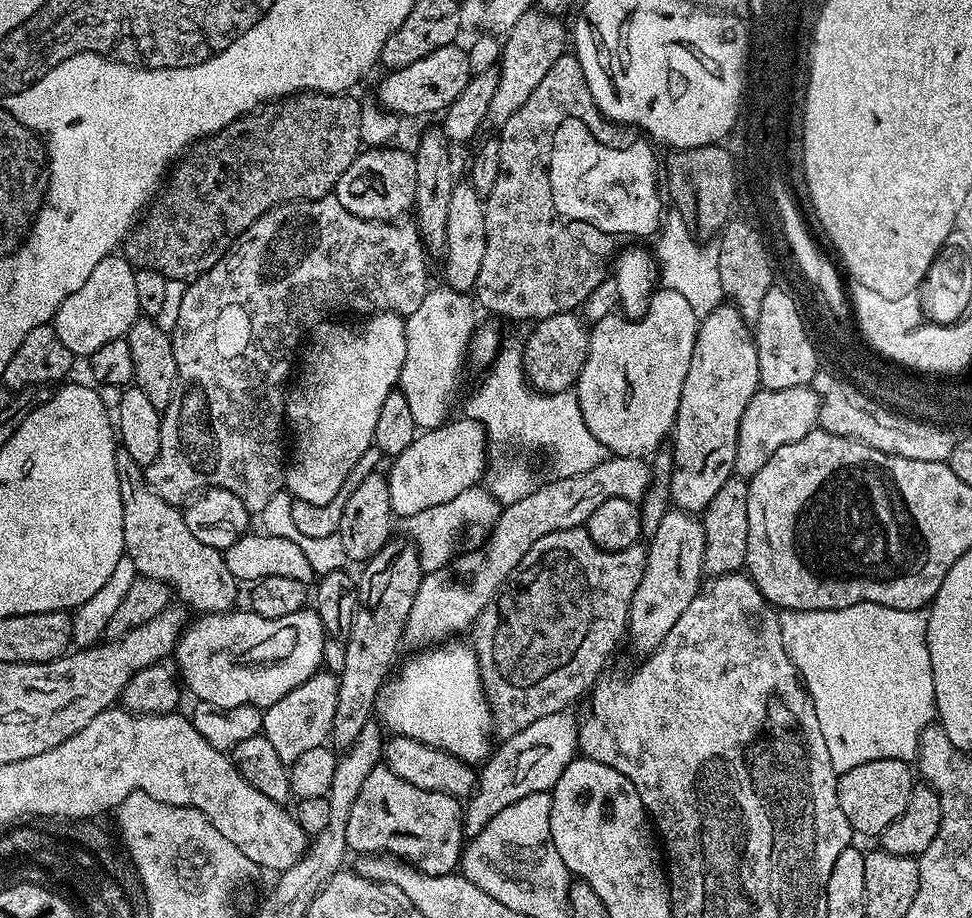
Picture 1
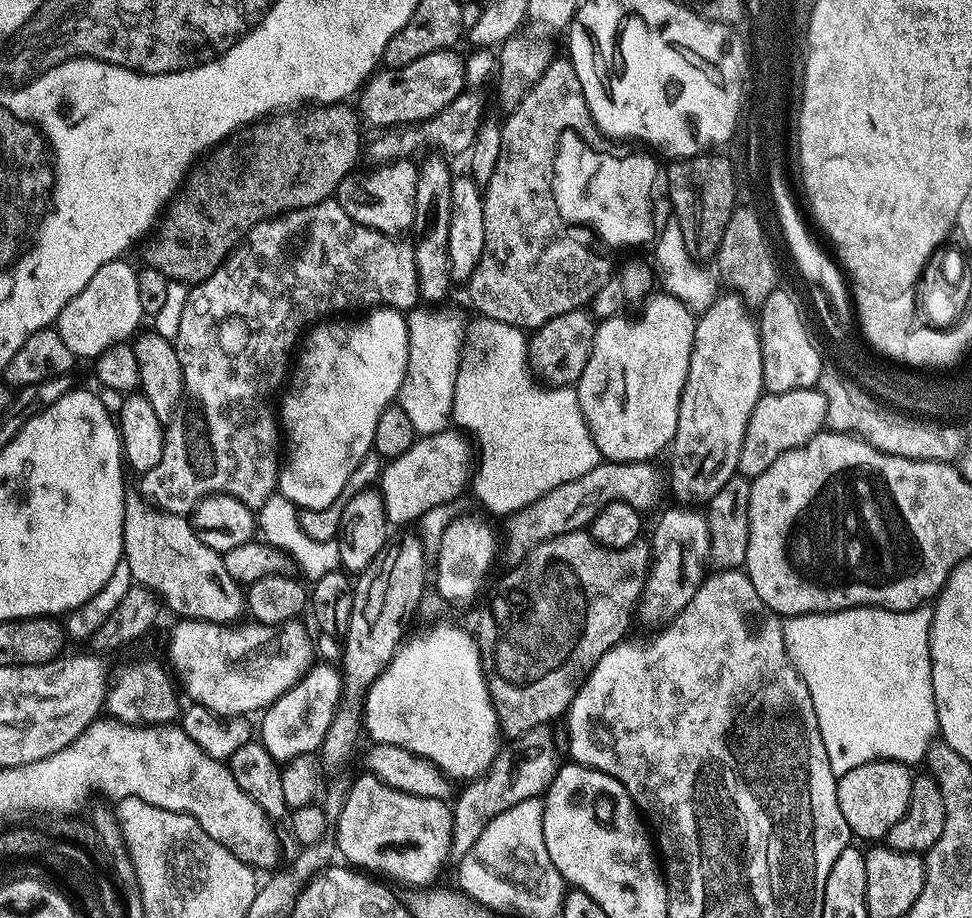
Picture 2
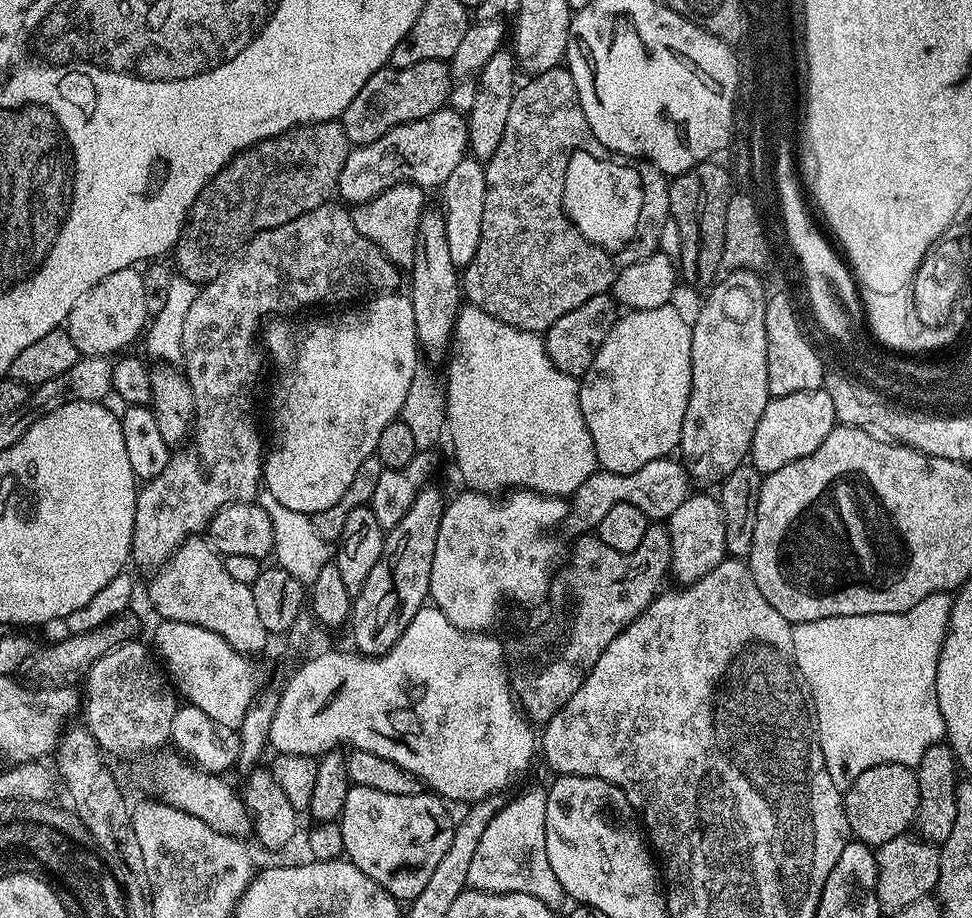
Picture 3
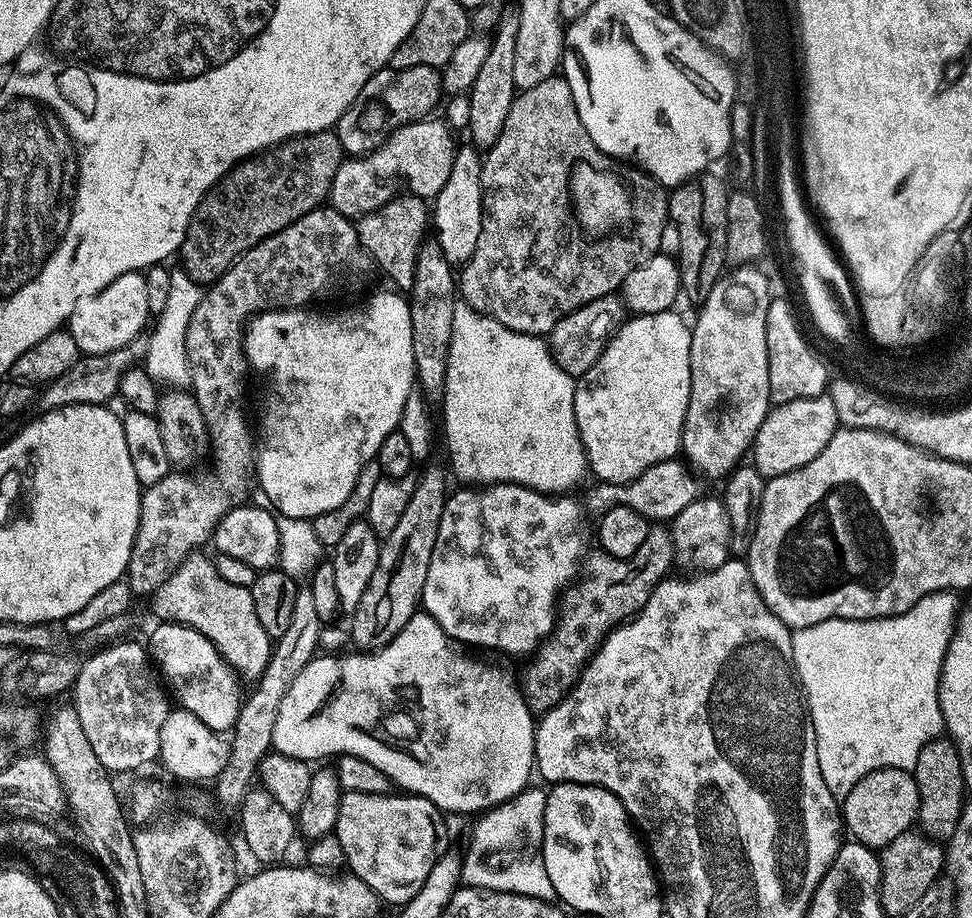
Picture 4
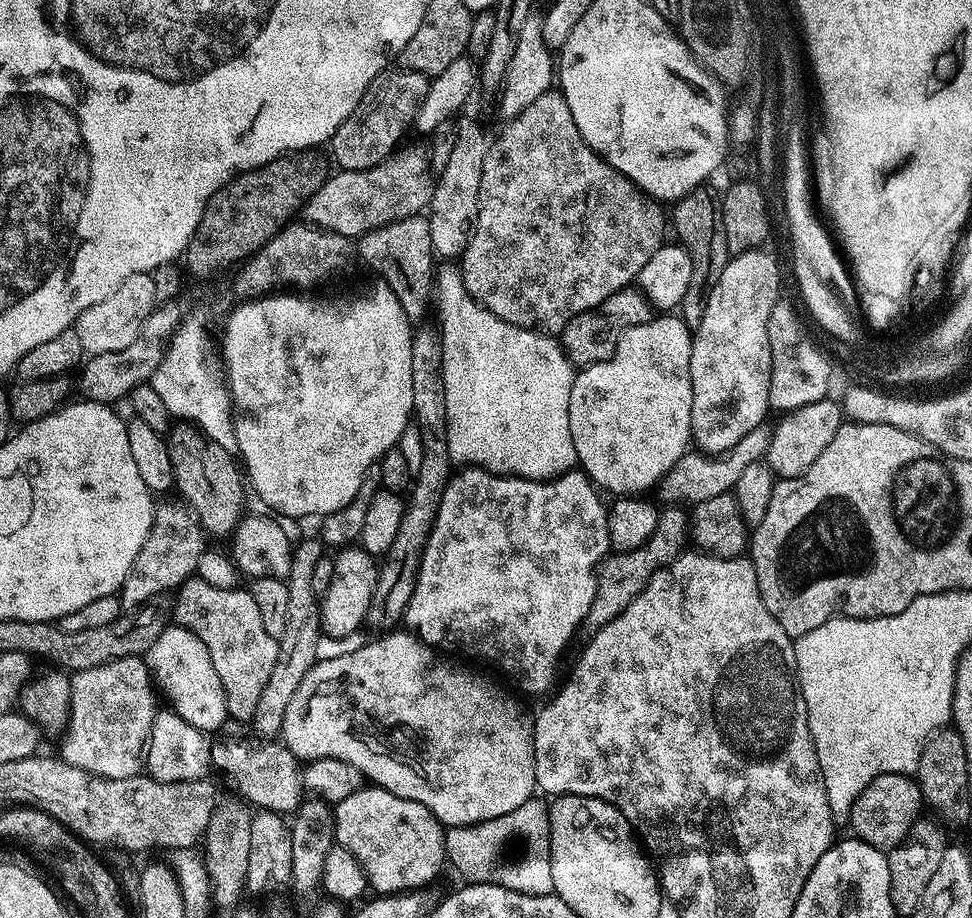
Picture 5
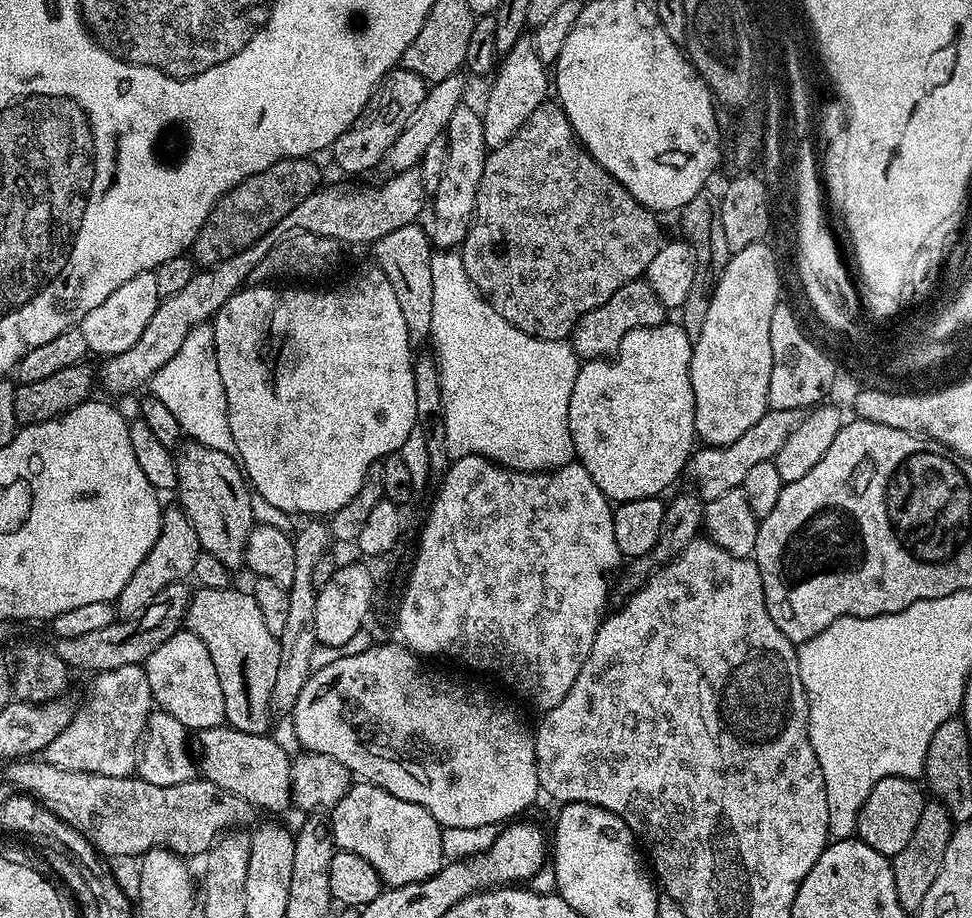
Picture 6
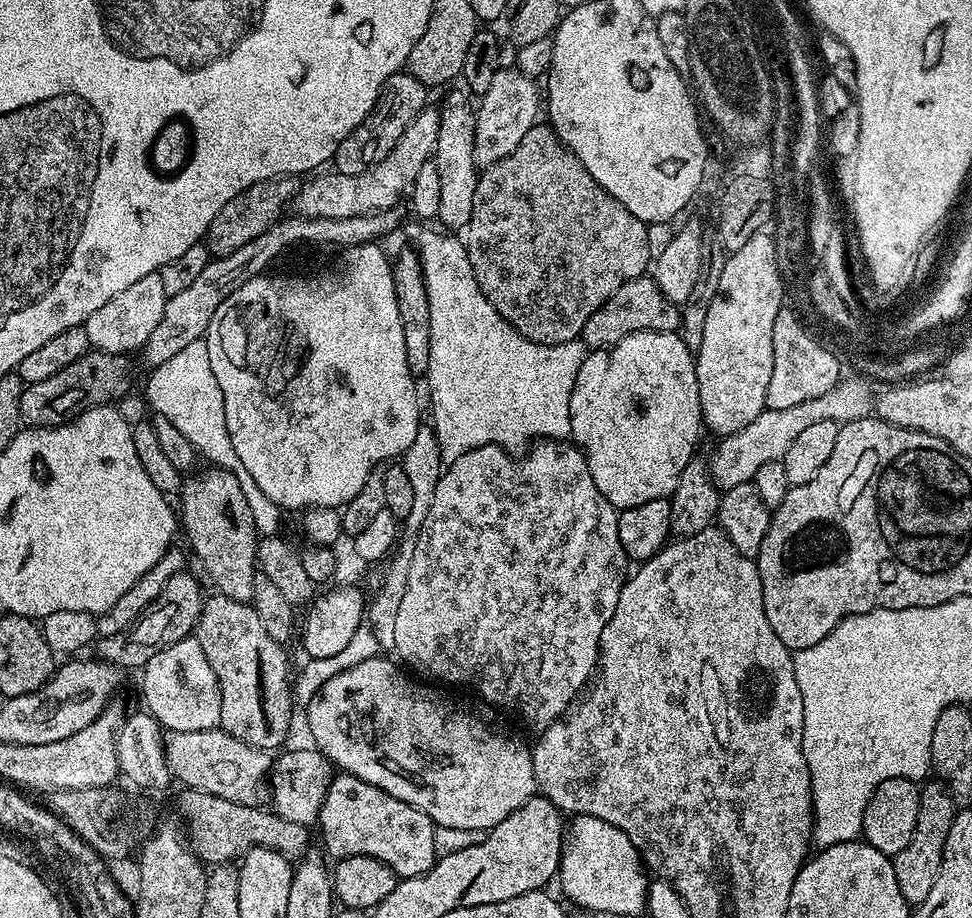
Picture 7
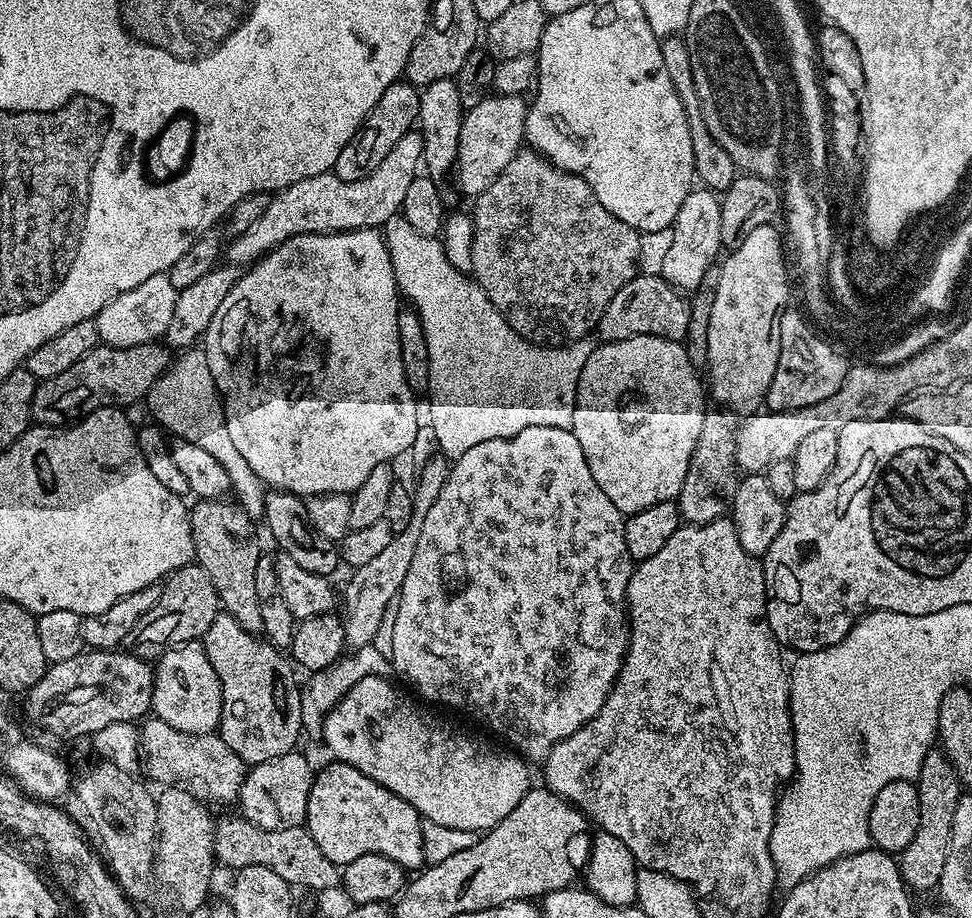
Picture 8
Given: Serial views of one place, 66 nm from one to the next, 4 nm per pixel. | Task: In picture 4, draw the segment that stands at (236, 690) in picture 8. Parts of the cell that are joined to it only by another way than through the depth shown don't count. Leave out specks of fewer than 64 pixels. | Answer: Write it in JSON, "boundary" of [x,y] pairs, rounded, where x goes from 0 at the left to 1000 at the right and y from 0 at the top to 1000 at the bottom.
{"boundary":[[[194,603],[191,612],[154,650],[156,667],[165,678],[189,680],[204,686],[224,708],[244,737],[263,743],[278,721],[282,698],[270,686],[265,668],[261,664],[258,639],[250,641],[233,634],[219,611],[210,603]]]}

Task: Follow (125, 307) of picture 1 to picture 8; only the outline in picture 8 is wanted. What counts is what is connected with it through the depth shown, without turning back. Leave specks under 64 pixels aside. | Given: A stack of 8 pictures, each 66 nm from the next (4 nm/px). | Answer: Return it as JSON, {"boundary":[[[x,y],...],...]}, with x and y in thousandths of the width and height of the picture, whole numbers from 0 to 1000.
{"boundary":[[[167,296],[150,303],[138,312],[138,316],[121,320],[121,325],[117,325],[97,346],[104,371],[113,379],[133,379],[164,371],[179,346],[181,320],[181,314],[175,312],[175,303]]]}

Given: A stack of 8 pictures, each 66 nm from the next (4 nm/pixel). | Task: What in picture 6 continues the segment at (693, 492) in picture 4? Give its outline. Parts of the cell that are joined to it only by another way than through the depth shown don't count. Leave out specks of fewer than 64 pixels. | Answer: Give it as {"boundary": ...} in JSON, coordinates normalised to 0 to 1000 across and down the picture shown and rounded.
{"boundary":[[[821,444],[800,448],[791,446],[776,464],[772,464],[766,473],[759,477],[759,481],[751,481],[746,488],[724,486],[721,487],[721,492],[720,489],[713,491],[706,507],[706,519],[716,526],[715,535],[725,546],[734,545],[751,534],[762,531],[773,509],[777,504],[795,500],[803,489],[808,477],[824,462],[826,454],[826,448]]]}

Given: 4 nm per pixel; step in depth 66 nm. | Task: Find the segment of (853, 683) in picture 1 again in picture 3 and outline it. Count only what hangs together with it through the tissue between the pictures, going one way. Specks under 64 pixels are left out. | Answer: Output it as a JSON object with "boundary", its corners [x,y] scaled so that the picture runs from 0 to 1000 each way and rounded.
{"boundary":[[[962,645],[949,651],[944,660],[924,669],[859,671],[816,683],[815,714],[833,755],[848,833],[860,858],[871,861],[895,834],[927,832],[941,838],[949,821],[972,805],[963,759],[963,731],[979,656],[976,646]]]}

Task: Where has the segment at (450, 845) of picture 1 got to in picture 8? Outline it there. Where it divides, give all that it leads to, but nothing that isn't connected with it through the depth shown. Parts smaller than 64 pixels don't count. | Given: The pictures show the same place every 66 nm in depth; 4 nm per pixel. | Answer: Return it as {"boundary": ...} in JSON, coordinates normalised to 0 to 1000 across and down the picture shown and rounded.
{"boundary":[[[342,830],[338,837],[328,838],[321,851],[315,901],[327,926],[348,943],[382,928],[409,939],[418,948],[436,941],[434,890],[426,877],[359,832]]]}

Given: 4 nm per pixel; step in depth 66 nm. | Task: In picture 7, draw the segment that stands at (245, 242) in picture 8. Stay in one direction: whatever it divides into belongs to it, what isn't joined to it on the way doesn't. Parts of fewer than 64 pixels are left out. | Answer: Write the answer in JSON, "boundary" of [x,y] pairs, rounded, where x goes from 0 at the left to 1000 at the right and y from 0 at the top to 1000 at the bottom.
{"boundary":[[[437,115],[432,123],[414,142],[414,150],[405,155],[405,163],[393,172],[385,181],[381,181],[372,190],[352,190],[343,186],[342,192],[325,190],[314,200],[308,202],[302,214],[303,234],[326,235],[327,237],[364,237],[376,235],[382,231],[396,231],[399,227],[408,225],[413,220],[412,212],[419,210],[424,204],[426,194],[430,194],[434,181],[445,173],[451,155],[452,121],[448,117]]]}

